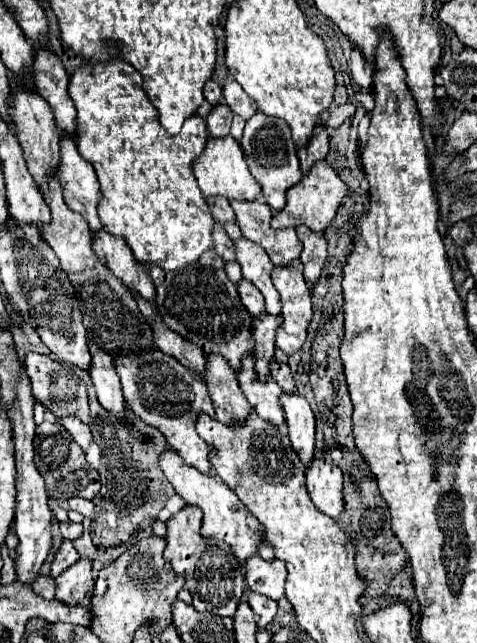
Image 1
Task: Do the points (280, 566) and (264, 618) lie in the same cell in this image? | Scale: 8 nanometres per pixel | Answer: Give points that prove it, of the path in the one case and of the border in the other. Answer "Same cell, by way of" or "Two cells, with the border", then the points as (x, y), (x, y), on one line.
Two cells, with the border (246, 589), (252, 590), (257, 594), (266, 595), (266, 597), (269, 597), (270, 599), (273, 599), (274, 601), (278, 602)

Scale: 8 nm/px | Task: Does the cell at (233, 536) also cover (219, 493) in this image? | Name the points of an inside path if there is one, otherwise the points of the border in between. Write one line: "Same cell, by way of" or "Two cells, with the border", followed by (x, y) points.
Same cell, by way of (228, 515)

